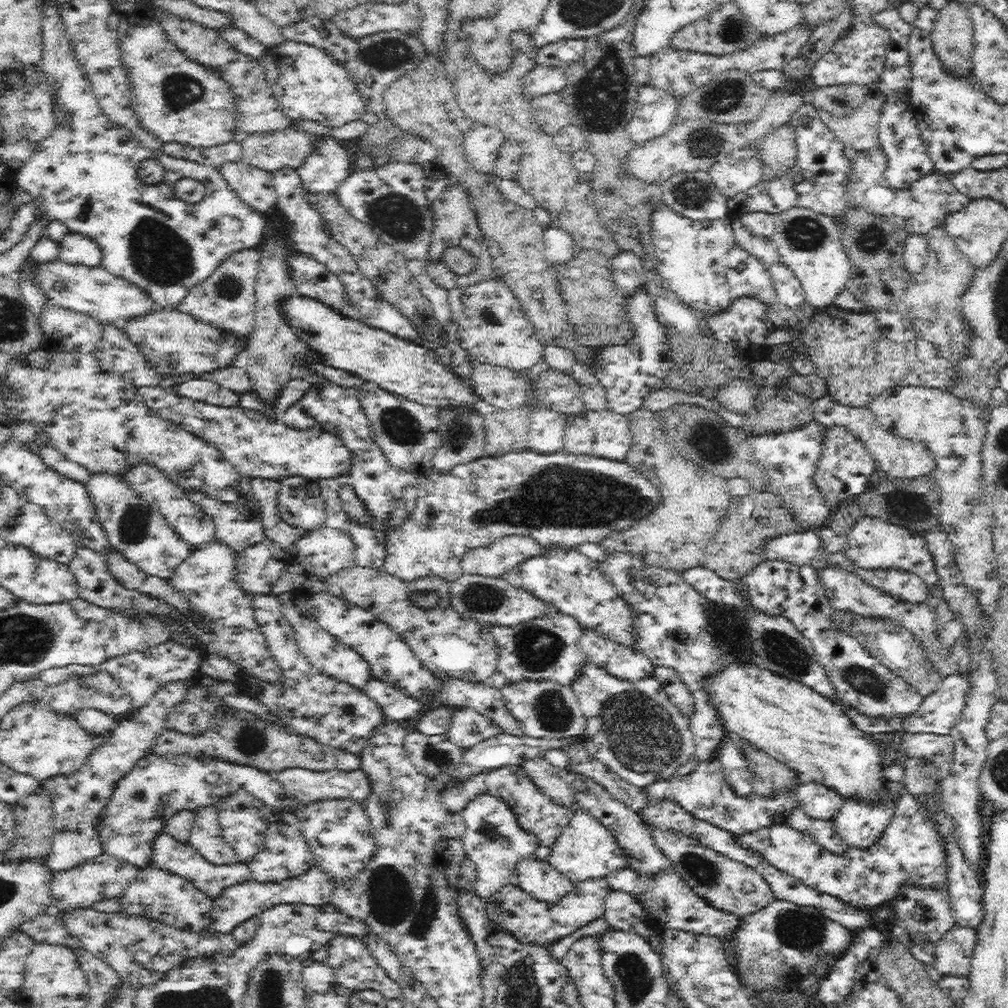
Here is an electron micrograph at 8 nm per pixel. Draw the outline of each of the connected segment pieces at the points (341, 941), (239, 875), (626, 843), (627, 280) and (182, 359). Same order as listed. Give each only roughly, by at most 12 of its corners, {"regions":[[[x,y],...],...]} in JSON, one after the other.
{"regions":[[[336,934],[325,964],[336,983],[401,998],[362,937]],[[165,832],[152,841],[150,865],[184,878],[213,898],[252,880],[247,864],[211,864]],[[592,778],[590,793],[573,794],[613,830],[634,871],[654,875],[671,866],[642,816]],[[621,248],[608,261],[611,278],[626,294],[644,284],[640,255]],[[176,309],[114,324],[156,371],[232,365],[232,335]]]}

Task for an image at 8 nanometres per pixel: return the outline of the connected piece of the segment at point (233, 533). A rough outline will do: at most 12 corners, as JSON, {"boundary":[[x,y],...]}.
{"boundary":[[189,491],[215,524],[215,540],[234,552],[265,540],[261,519],[236,501]]}

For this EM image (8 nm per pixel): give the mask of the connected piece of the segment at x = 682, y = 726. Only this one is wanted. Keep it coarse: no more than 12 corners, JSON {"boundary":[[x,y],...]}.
{"boundary":[[587,662],[580,742],[648,790],[694,758],[689,718],[655,677]]}

